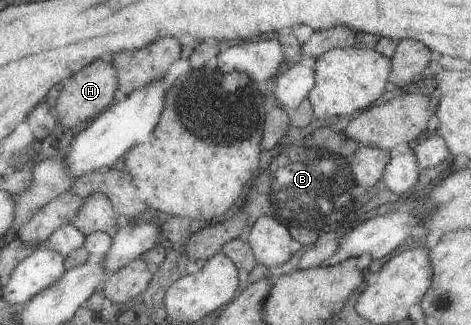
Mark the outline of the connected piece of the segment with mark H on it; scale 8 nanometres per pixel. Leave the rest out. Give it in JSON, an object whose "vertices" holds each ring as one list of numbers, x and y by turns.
{"vertices":[[96,59,82,67,78,73,70,75,64,83,62,89,56,97,54,105,55,124,60,124,66,129,74,129,84,123,90,122,96,115,104,112,117,98,117,76,110,61]]}

